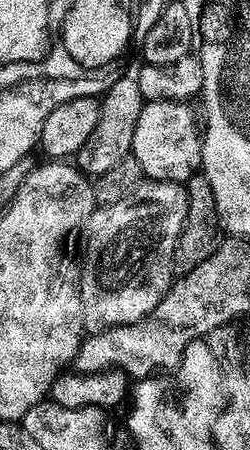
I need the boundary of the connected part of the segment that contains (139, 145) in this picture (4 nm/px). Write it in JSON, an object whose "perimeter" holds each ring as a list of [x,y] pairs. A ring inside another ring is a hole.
{"perimeter":[[[144,101],[137,128],[133,134],[131,154],[139,161],[148,179],[157,182],[186,184],[191,177],[200,173],[203,165],[203,135],[201,122],[195,119],[192,107],[185,102]]]}

